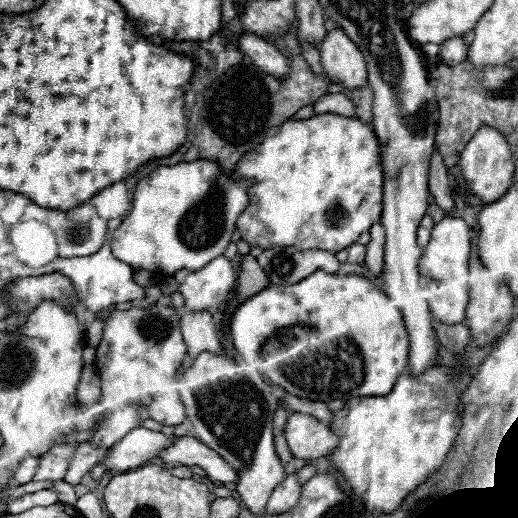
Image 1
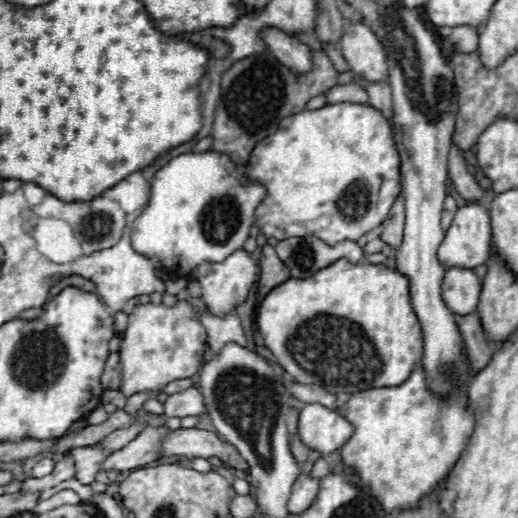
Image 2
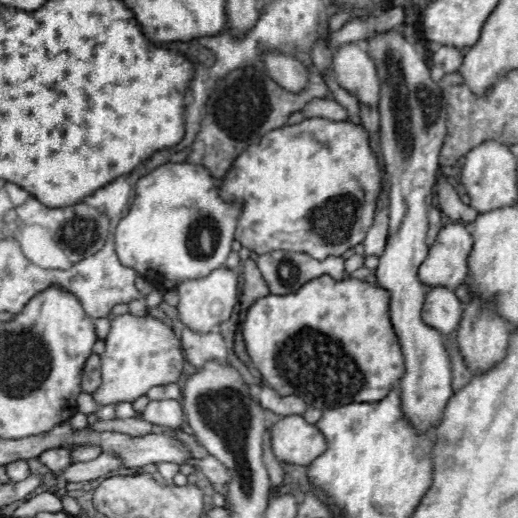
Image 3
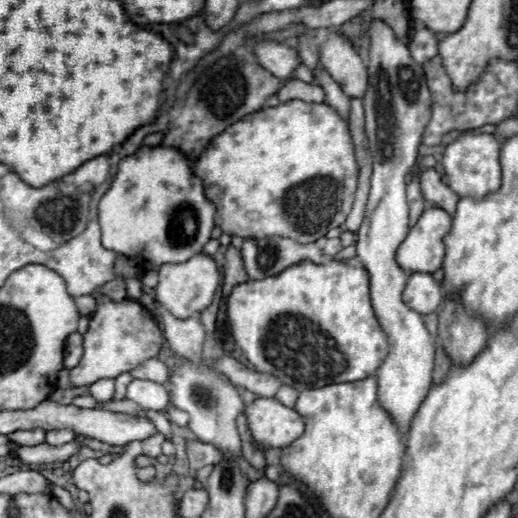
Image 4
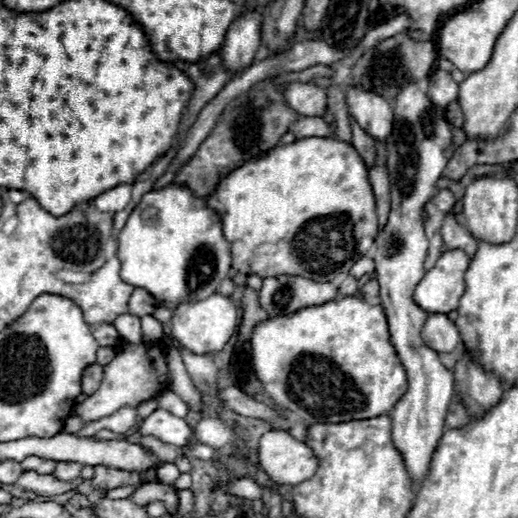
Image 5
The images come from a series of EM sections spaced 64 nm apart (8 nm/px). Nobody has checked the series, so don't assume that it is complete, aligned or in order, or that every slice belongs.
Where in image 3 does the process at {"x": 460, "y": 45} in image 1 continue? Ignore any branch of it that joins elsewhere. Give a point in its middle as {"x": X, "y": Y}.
{"x": 449, "y": 59}

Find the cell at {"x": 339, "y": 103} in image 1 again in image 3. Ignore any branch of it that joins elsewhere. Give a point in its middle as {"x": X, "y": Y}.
{"x": 329, "y": 109}

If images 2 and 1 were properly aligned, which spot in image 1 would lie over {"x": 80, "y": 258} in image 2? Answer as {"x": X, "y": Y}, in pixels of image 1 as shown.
{"x": 59, "y": 265}

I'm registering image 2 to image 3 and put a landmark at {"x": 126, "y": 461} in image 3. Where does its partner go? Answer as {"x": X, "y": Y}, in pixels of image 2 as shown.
{"x": 148, "y": 454}

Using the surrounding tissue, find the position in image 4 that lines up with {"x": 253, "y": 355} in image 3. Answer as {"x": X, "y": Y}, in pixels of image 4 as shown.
{"x": 234, "y": 334}

